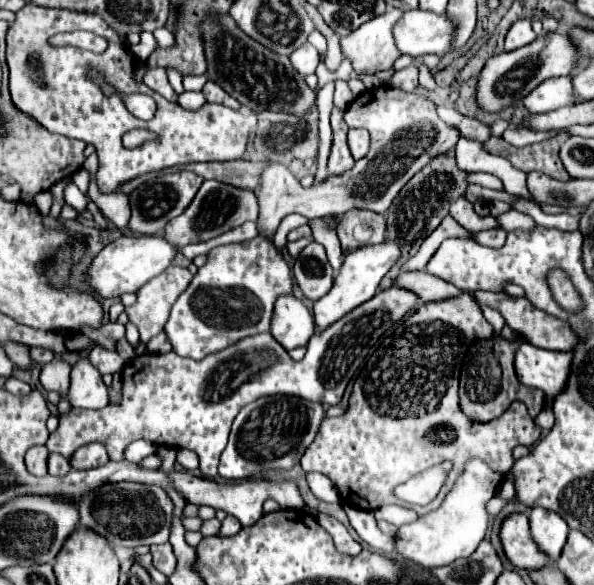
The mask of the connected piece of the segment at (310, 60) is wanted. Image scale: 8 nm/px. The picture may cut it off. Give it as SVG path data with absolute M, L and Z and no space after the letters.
M306 42L306 44L300 46L296 52L290 54L290 62L292 62L292 66L294 66L302 76L308 76L308 74L314 74L314 70L316 70L316 66L318 66L320 60L318 60L316 48Z

